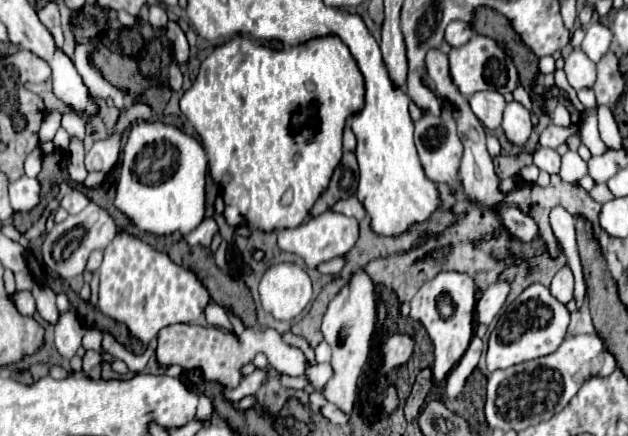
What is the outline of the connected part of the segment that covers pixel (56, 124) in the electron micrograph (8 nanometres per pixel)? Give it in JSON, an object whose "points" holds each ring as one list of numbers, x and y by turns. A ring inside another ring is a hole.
{"points":[[57,111,45,114,39,130,39,148,41,148,41,144,44,144,45,141,53,140,54,132,57,132,61,126,61,118,62,115]]}

